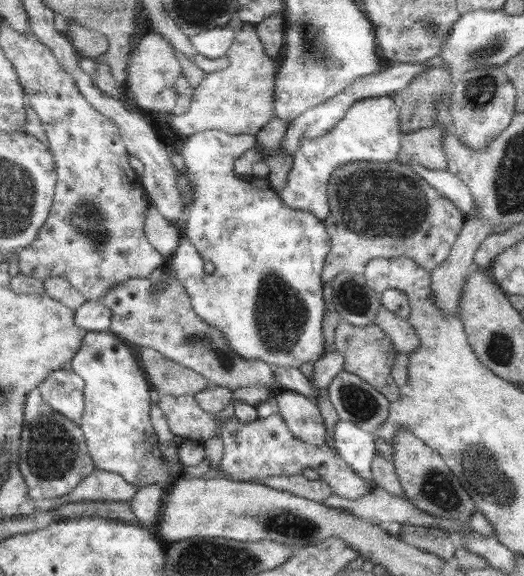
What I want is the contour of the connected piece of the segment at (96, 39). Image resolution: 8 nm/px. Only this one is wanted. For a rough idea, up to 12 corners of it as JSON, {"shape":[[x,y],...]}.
{"shape":[[69,21],[62,33],[81,57],[97,58],[109,49],[100,31]]}

